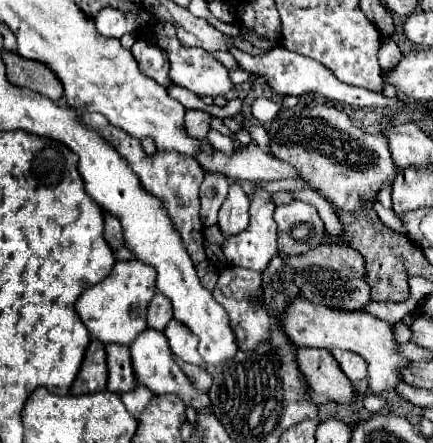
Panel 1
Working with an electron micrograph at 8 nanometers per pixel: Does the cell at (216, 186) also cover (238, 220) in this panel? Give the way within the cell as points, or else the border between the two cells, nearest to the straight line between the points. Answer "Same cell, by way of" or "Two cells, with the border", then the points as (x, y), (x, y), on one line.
Two cells, with the border (217, 225), (218, 212), (220, 211), (220, 208), (222, 207), (224, 200), (226, 200), (227, 198), (229, 187), (232, 182)

